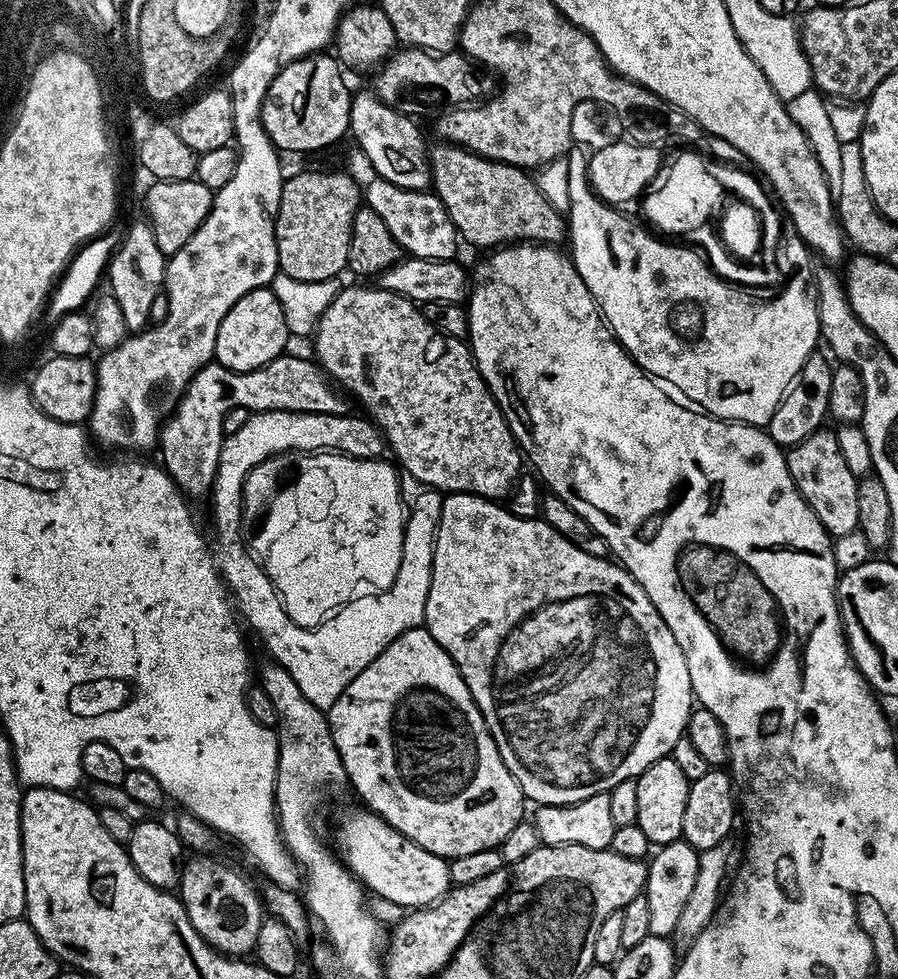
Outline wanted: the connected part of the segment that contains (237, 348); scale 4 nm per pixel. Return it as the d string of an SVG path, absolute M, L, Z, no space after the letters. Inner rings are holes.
M271 287L250 290L245 296L238 298L238 302L230 306L230 314L222 318L222 326L218 326L214 360L235 372L253 372L264 368L274 358L285 355L287 348L284 347L288 340L290 341L290 333L286 318Z

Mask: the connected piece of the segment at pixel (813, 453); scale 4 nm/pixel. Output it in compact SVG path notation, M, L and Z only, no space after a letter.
M821 430L810 434L786 452L786 466L790 470L790 478L794 478L794 486L802 494L802 498L814 510L818 522L833 538L848 536L858 529L858 478L850 474L842 449L838 447L835 431Z

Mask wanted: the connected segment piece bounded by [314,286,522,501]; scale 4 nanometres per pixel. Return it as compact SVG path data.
M379 286L341 287L320 315L315 336L314 356L320 367L355 403L357 400L368 411L367 419L380 429L395 463L424 484L420 486L441 494L473 492L495 501L511 493L522 472L522 449L512 436L498 402L480 377L465 341L434 330L413 301Z

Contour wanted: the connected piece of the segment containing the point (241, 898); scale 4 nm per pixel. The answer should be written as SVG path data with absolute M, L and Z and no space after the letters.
M212 854L193 855L192 861L180 869L178 895L194 930L202 934L209 946L226 956L244 958L255 953L258 926L266 919L266 909L261 893L252 889L251 882L238 869L216 858Z

